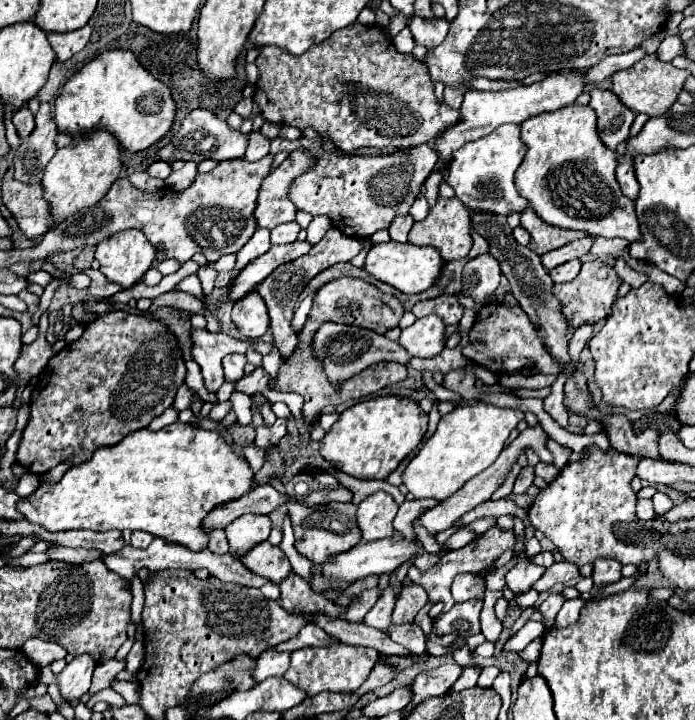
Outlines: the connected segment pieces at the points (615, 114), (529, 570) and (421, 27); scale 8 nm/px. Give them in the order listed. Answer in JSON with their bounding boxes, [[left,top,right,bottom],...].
[[589,88,635,150],[505,560,545,594],[409,16,449,48]]

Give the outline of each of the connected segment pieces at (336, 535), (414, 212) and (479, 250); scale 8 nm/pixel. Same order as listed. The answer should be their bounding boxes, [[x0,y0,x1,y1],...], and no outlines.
[[287,498,361,564],[409,195,429,222],[469,232,489,258]]

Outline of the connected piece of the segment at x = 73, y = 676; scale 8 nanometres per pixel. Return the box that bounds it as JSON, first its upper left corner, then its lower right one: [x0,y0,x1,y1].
[39,656,97,704]

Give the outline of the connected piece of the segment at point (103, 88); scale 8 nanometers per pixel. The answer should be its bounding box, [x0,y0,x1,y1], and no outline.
[55,50,175,152]

